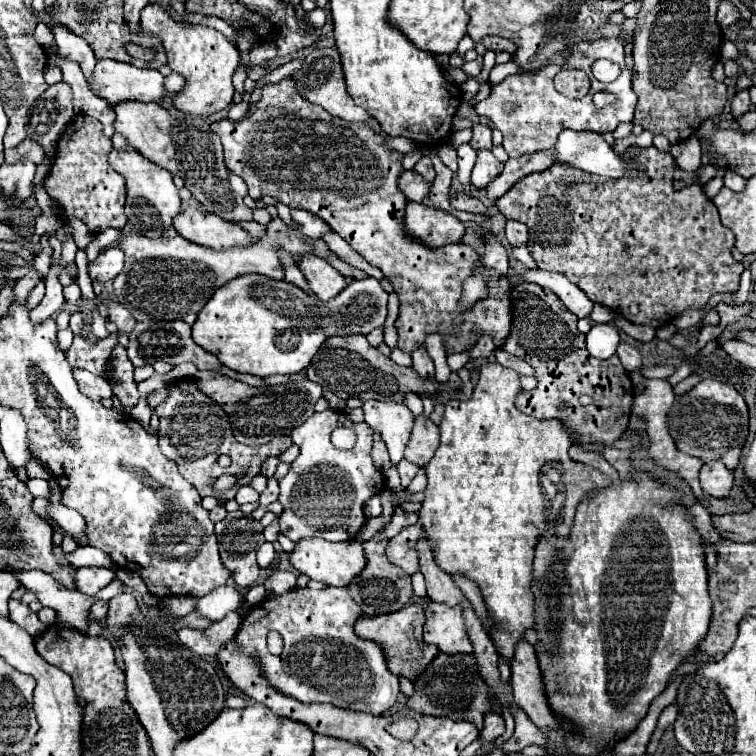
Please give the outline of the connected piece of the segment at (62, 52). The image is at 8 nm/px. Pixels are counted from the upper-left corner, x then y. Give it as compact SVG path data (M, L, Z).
M54 25L52 31L54 31L56 45L58 45L58 55L66 61L76 61L80 65L82 73L86 75L86 79L90 79L94 65L96 65L96 59L94 59L90 45L82 37L74 35L72 31L68 31L62 25Z

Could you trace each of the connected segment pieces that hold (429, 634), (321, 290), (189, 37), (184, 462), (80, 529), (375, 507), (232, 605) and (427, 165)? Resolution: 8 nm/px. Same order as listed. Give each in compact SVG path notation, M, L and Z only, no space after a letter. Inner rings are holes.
M430 601L426 605L424 641L436 645L446 655L472 653L472 645L462 619L462 609Z
M314 255L304 257L300 261L300 271L320 301L336 297L346 287L346 277L340 275L328 261L320 257Z
M146 5L142 9L140 27L144 33L156 35L162 41L162 47L168 55L166 65L186 79L186 85L174 93L174 107L178 111L190 115L212 115L232 103L232 75L240 63L240 53L236 45L232 45L220 31L204 25L176 23L168 11L158 5Z
M186 377L186 379L180 379L176 383L170 383L168 385L168 397L166 397L164 403L160 403L156 407L156 413L160 417L158 439L160 439L162 453L170 461L174 461L178 465L180 475L184 479L188 479L198 489L198 493L202 497L204 495L212 495L212 481L216 477L234 475L234 473L242 471L244 467L248 467L248 475L242 477L228 491L228 499L232 499L234 493L236 493L236 489L240 485L248 485L260 473L262 463L270 455L280 455L280 453L284 453L292 445L292 439L288 435L274 437L274 441L270 441L266 445L260 445L260 447L246 447L246 445L238 443L234 439L234 435L232 435L232 429L230 429L226 411L216 401L212 401L208 395L204 395L196 387L196 381L192 377ZM222 453L230 455L230 459L232 459L232 465L230 467L218 467L218 457ZM210 477L214 477L214 479L210 479Z
M48 503L46 507L48 515L72 537L86 537L86 527L84 527L84 519L80 513L68 509L62 503Z
M374 495L374 497L370 497L370 499L366 501L364 513L366 513L368 519L370 519L370 517L380 517L380 515L382 515L382 507L380 507L380 497L378 497L378 495Z
M224 585L224 587L214 589L210 595L198 599L196 611L212 621L222 621L226 617L226 613L240 609L240 599L242 599L242 595L238 593L238 589Z
M422 157L418 163L416 163L416 167L414 167L414 171L418 173L418 175L422 175L422 177L426 177L426 181L434 181L434 177L436 177L436 173L434 173L434 167L432 167L432 161L430 161L430 157Z

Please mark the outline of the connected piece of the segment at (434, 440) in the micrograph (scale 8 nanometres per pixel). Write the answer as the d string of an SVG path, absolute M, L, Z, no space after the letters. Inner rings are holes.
M416 417L414 419L414 429L412 429L412 439L406 447L404 459L408 459L410 463L424 467L430 457L434 455L434 451L440 445L440 429L438 425L434 425L430 419L426 417Z

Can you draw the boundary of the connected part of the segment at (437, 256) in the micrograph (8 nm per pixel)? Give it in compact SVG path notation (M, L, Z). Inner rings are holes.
M286 77L284 81L280 81L280 83L276 83L276 85L266 85L266 87L262 87L262 97L260 97L260 101L258 101L254 107L250 107L248 113L246 113L240 121L230 121L230 119L216 121L216 123L212 123L212 131L222 139L222 145L224 145L224 159L226 159L226 165L228 165L230 173L234 173L234 175L238 175L238 177L242 177L242 179L246 181L246 185L248 185L248 195L250 195L252 199L262 199L262 197L268 195L268 197L274 197L276 201L288 205L290 209L296 207L296 209L304 209L304 211L310 211L310 213L318 215L318 217L320 217L322 221L326 221L326 223L330 225L330 229L336 231L356 253L360 253L370 265L378 267L378 269L392 281L392 287L394 287L394 291L396 291L396 295L398 295L398 299L400 299L400 315L398 315L398 319L396 319L398 347L400 347L404 353L412 355L418 347L424 347L426 337L428 337L430 333L440 333L440 335L446 337L446 339L444 339L444 349L446 349L448 355L450 355L450 353L462 353L462 351L466 351L466 349L472 345L472 341L474 341L474 339L470 339L472 333L476 335L476 339L478 339L480 335L490 335L490 337L494 339L494 345L496 345L496 347L502 347L502 341L506 341L506 337L510 335L510 319L512 319L512 317L510 317L510 289L512 289L510 279L504 277L504 275L500 275L500 273L494 273L494 271L484 271L486 277L488 277L488 279L486 279L486 281L488 281L488 297L482 299L482 301L476 301L476 305L472 305L470 309L458 309L458 301L462 299L462 283L464 283L466 277L472 275L474 269L478 269L478 267L482 265L482 263L480 263L480 255L478 255L472 247L468 247L468 245L464 245L464 243L450 243L450 245L440 247L440 249L428 249L428 247L420 245L418 241L412 241L412 239L404 233L404 207L406 207L408 199L404 197L404 193L402 193L402 191L398 189L398 185L396 185L398 175L404 171L404 169L402 169L402 153L386 149L386 147L384 147L384 139L382 139L380 135L376 135L366 123L342 121L342 119L330 115L330 113L328 113L326 109L322 109L320 105L312 105L310 101L306 101L306 99L302 99L302 97L298 95L292 77Z

